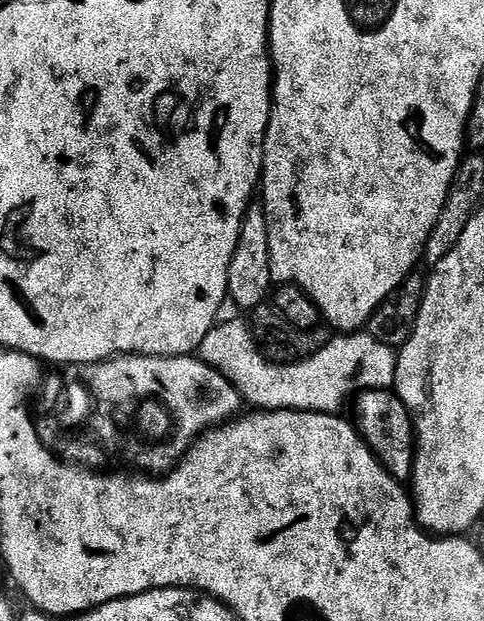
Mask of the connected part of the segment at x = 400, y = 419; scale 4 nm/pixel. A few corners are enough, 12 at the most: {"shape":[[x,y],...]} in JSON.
{"shape":[[392,389],[355,396],[354,426],[392,478],[411,480],[416,427]]}

